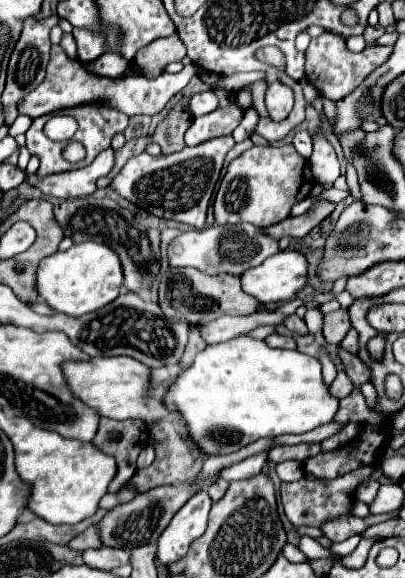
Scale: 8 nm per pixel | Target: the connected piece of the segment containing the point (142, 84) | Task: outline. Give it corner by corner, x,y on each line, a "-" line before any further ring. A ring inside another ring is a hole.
61,45
51,47
51,59
47,65
47,75
45,79
19,101
19,113
27,115
31,119
55,113
59,109
69,109
69,107
79,107
87,103
105,103
115,107
117,111
133,117
133,115
155,115
159,113
165,103
179,93
189,79
197,75
195,65
187,65
181,73
171,75
163,73
157,79
147,79
147,77
137,77
137,75
123,75
123,79
109,79
109,77
99,77
91,73
79,59
69,59
67,53
61,49

